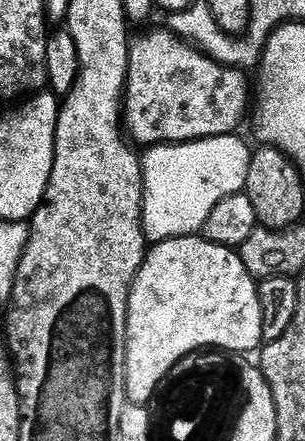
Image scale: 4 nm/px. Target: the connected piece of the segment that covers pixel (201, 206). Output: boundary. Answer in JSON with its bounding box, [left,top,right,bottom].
[143,135,253,242]

